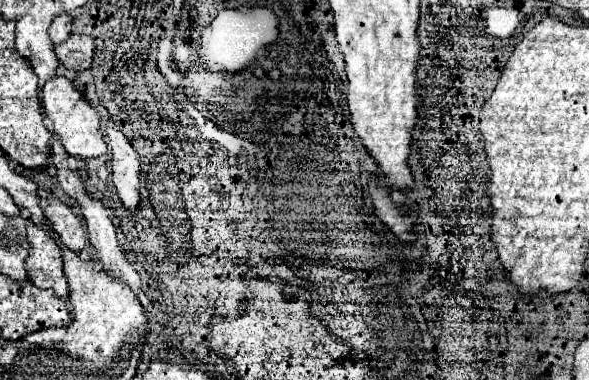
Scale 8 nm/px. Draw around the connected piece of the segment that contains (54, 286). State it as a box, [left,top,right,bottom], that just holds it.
[21,210,69,298]

